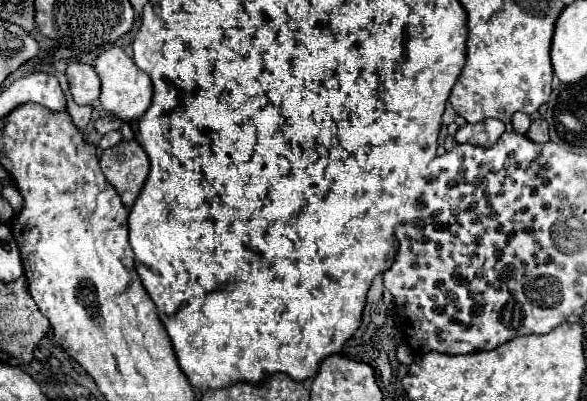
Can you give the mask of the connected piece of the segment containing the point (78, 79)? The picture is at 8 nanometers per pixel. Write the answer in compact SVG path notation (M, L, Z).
M72 62L66 70L68 88L72 94L72 100L76 104L94 104L100 96L100 78L94 70L94 66L84 62Z

